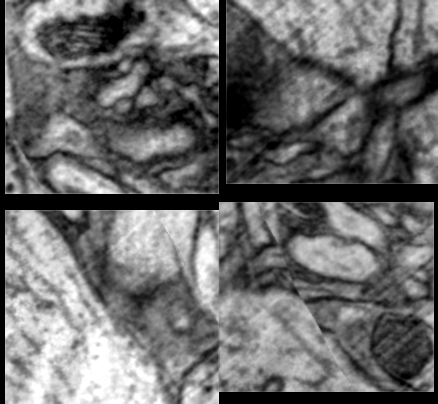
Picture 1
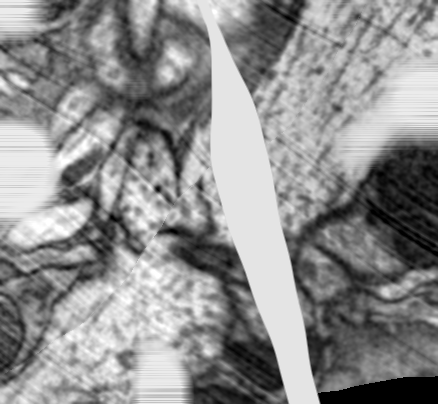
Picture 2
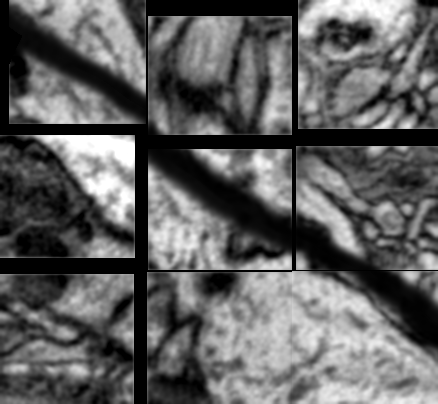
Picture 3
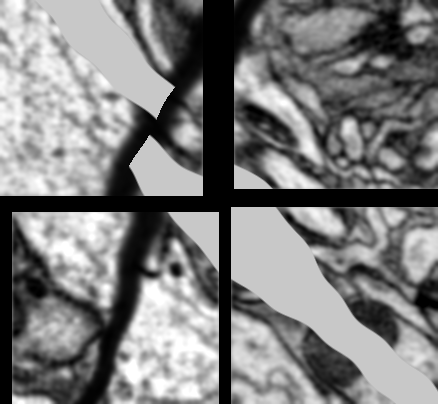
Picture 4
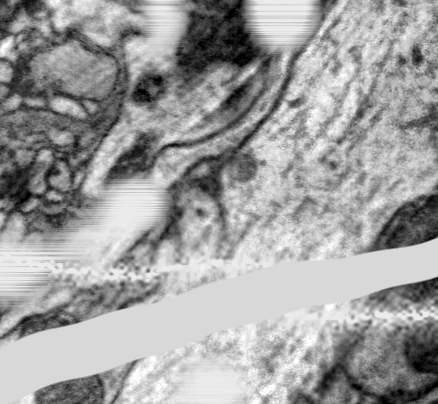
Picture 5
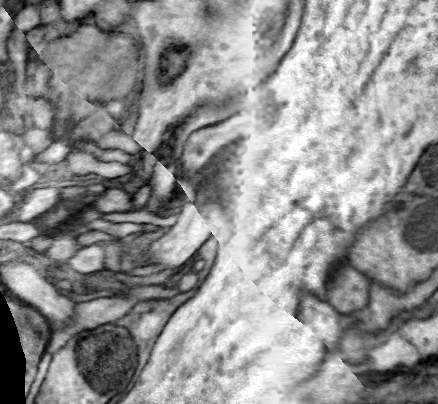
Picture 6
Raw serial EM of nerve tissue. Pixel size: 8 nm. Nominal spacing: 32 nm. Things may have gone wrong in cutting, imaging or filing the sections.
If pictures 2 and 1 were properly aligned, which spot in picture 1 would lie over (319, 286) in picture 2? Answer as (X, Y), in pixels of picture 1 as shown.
(348, 142)

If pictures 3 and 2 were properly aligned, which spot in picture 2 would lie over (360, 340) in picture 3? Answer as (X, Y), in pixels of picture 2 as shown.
(85, 331)

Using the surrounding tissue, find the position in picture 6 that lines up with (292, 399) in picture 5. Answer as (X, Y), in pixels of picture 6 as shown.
(292, 288)

